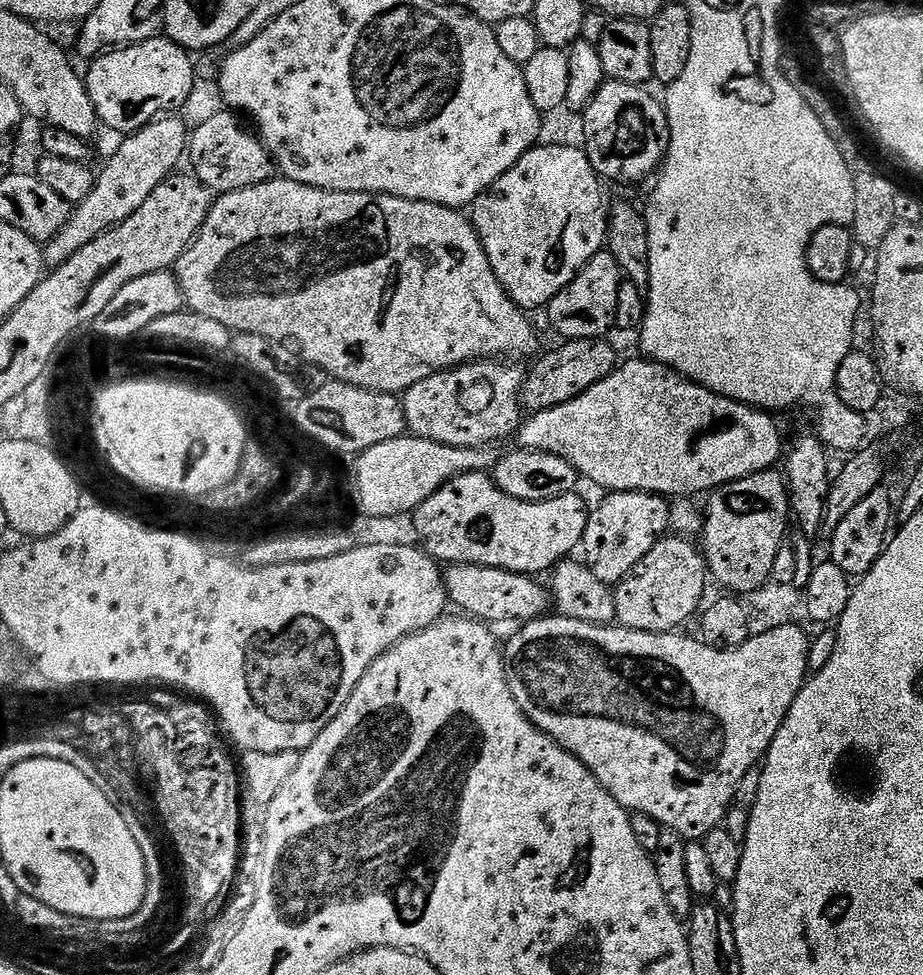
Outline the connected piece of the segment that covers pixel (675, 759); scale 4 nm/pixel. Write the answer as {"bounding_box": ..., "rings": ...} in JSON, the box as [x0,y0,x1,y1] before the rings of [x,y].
{"bounding_box":[502,614,808,842],"rings":[[[548,614],[539,620],[530,620],[523,625],[524,628],[516,637],[513,638],[509,644],[503,649],[502,655],[504,658],[504,673],[508,679],[510,686],[510,694],[514,694],[514,702],[518,702],[518,706],[524,711],[524,717],[530,721],[533,726],[540,732],[545,732],[557,746],[564,749],[564,751],[574,754],[579,758],[581,763],[585,765],[595,774],[596,780],[600,783],[601,788],[604,788],[612,797],[624,807],[625,812],[635,814],[637,817],[651,820],[653,824],[659,826],[661,829],[667,830],[669,833],[676,833],[684,842],[700,842],[704,837],[709,836],[714,829],[721,827],[725,823],[724,815],[728,812],[728,807],[732,808],[734,804],[735,791],[738,790],[738,784],[742,782],[746,772],[751,767],[759,765],[764,757],[768,755],[768,747],[774,742],[774,738],[778,734],[778,730],[784,725],[784,719],[788,717],[790,706],[795,702],[796,696],[800,689],[806,683],[808,672],[808,636],[799,628],[799,623],[793,622],[788,625],[780,626],[778,629],[769,627],[766,632],[749,635],[748,641],[742,646],[731,648],[722,652],[717,648],[711,648],[708,644],[701,642],[699,639],[693,638],[691,640],[688,636],[680,636],[676,632],[639,632],[633,628],[626,628],[623,626],[609,626],[606,624],[591,624],[590,622],[578,622],[571,620],[559,614]]]}

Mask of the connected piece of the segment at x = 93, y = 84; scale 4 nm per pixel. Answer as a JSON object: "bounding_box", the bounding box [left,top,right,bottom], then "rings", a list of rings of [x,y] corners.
{"bounding_box":[84,36,195,134],"rings":[[[159,36],[125,49],[111,49],[95,57],[84,81],[97,119],[121,134],[138,132],[160,117],[174,114],[190,101],[195,82],[185,47]]]}

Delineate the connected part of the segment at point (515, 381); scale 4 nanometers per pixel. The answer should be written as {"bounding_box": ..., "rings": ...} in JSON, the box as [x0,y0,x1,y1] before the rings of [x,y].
{"bounding_box":[402,358,526,448],"rings":[[[485,358],[410,386],[402,396],[407,431],[455,448],[486,448],[499,445],[499,440],[513,439],[522,423],[520,391],[526,372],[512,364]]]}

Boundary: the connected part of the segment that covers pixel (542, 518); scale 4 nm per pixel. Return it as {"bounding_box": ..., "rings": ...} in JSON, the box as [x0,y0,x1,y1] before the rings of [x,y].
{"bounding_box":[414,472,590,574],"rings":[[[467,472],[455,476],[446,482],[414,513],[416,519],[416,536],[421,540],[423,551],[433,560],[444,566],[462,564],[478,568],[501,568],[507,572],[522,572],[525,574],[551,573],[561,560],[569,559],[572,552],[581,547],[588,525],[590,504],[576,492],[567,492],[558,498],[550,498],[542,502],[530,502],[510,498],[496,484],[488,472]]]}

